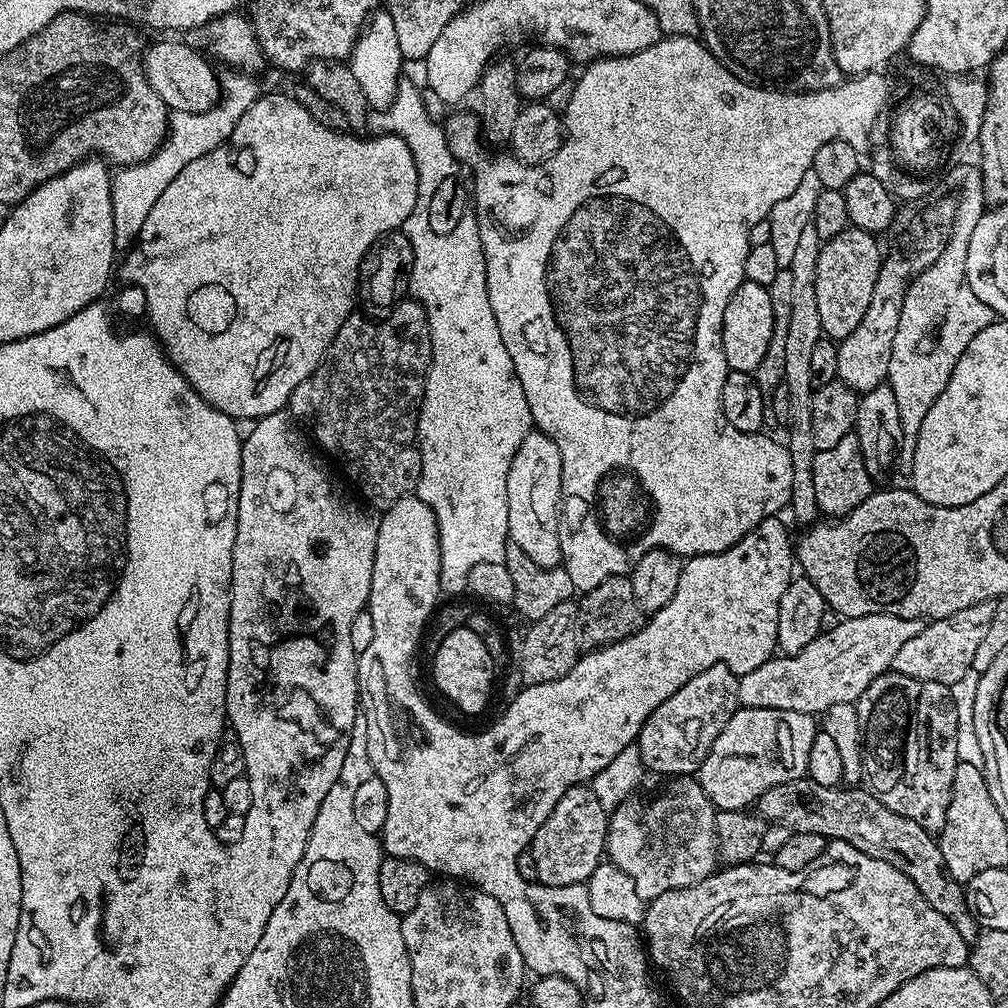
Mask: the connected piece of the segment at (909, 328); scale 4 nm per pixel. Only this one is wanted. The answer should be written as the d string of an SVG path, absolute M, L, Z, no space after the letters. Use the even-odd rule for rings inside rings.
M968 166L962 172L960 196L955 197L956 213L946 246L936 261L912 281L902 306L902 318L898 321L898 334L894 334L894 350L886 382L894 390L898 402L898 432L901 432L898 456L904 462L911 461L922 420L930 406L934 406L939 392L946 390L945 383L950 382L950 374L954 374L954 366L958 358L962 358L964 336L960 336L960 332L968 332L968 337L974 338L974 334L994 320L990 306L978 302L967 291L966 250L970 246L970 234L974 234L974 226L978 226L978 218L982 218L986 205L979 167ZM944 344L952 344L952 348L944 348Z

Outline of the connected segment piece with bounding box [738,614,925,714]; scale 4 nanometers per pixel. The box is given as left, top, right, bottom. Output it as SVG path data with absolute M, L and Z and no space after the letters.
M866 614L862 618L844 618L793 656L773 655L758 670L740 677L738 698L742 708L798 710L822 714L835 704L855 704L881 674L892 668L894 658L910 638L924 629L925 621L898 618L890 614Z

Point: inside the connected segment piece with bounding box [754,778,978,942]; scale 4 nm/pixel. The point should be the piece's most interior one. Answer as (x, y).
(852, 814)

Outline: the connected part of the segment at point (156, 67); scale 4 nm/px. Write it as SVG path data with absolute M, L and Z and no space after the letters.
M160 40L143 49L142 63L146 78L172 112L205 112L220 99L220 76L208 65L209 57L201 52L195 52L190 45L179 44L176 40Z

